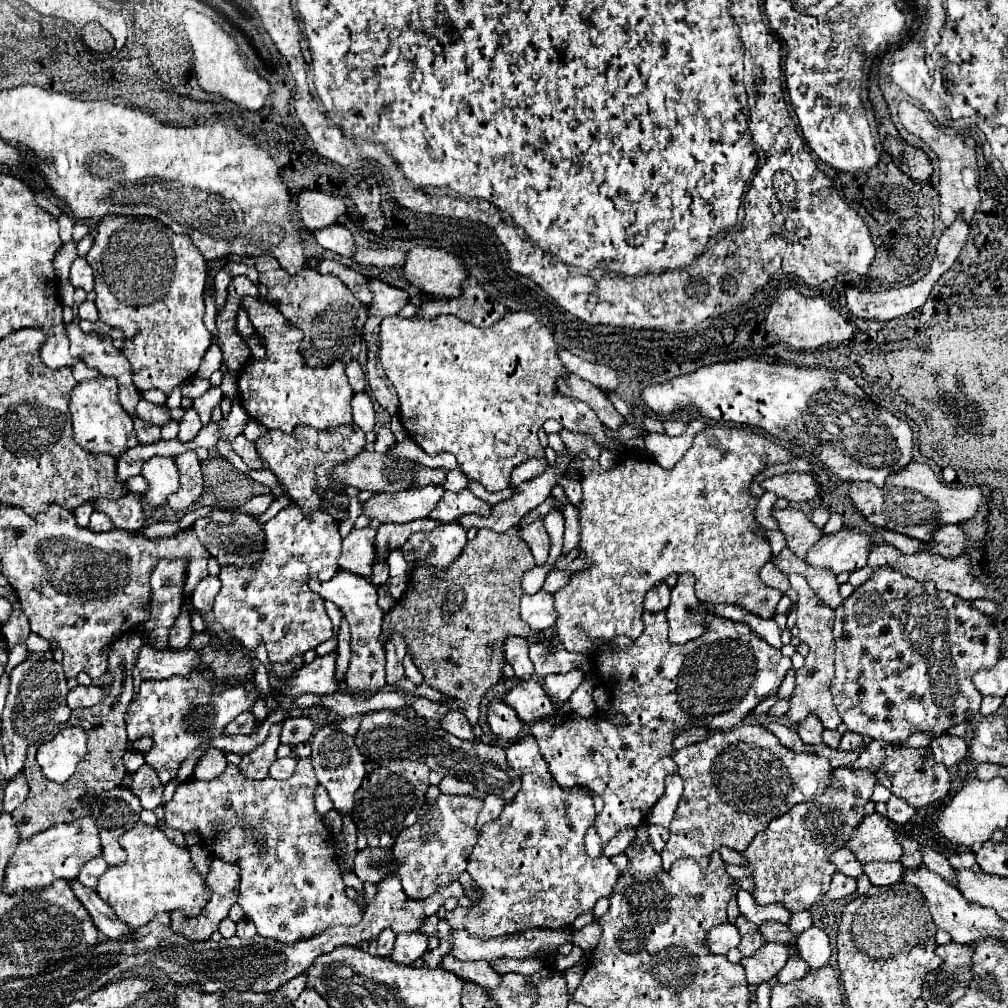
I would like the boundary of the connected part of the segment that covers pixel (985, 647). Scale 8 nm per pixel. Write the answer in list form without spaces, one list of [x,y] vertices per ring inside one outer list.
[[[875,569],[869,581],[865,581],[861,587],[857,587],[837,609],[835,609],[835,627],[833,627],[833,637],[835,637],[835,679],[831,683],[831,695],[835,699],[835,705],[843,717],[843,723],[847,725],[849,731],[859,733],[861,737],[871,737],[871,739],[881,739],[887,743],[903,743],[907,741],[913,733],[927,733],[931,739],[941,737],[947,733],[947,729],[967,721],[975,713],[979,713],[981,707],[981,693],[973,685],[973,675],[979,669],[993,667],[997,659],[1001,657],[1001,637],[999,631],[993,625],[993,619],[989,619],[983,611],[975,609],[971,601],[959,599],[951,593],[937,591],[931,581],[915,581],[913,577],[903,577],[897,569]]]

